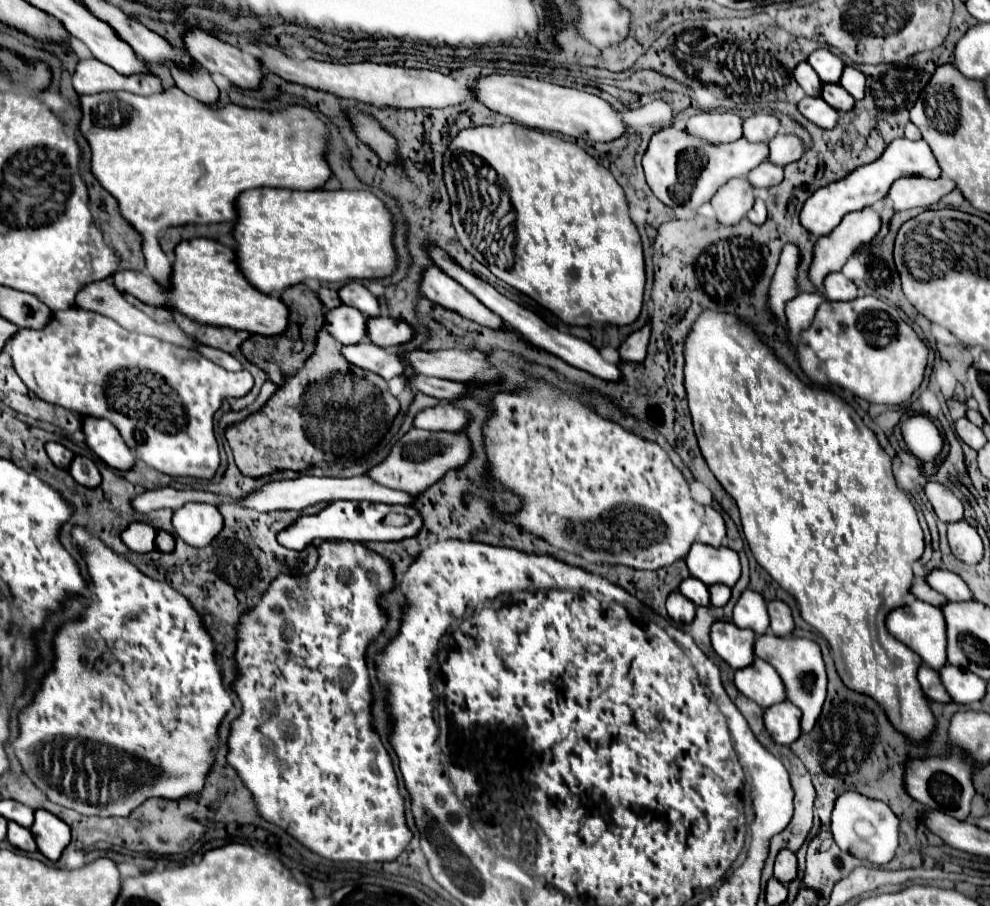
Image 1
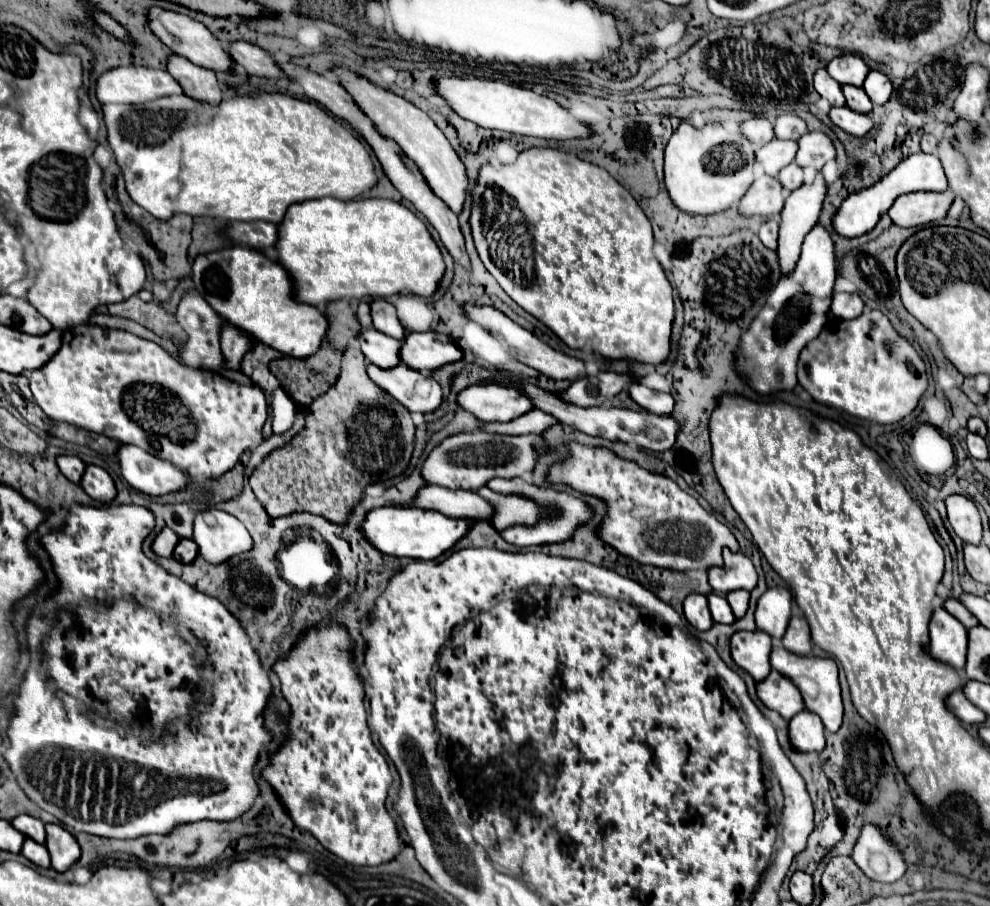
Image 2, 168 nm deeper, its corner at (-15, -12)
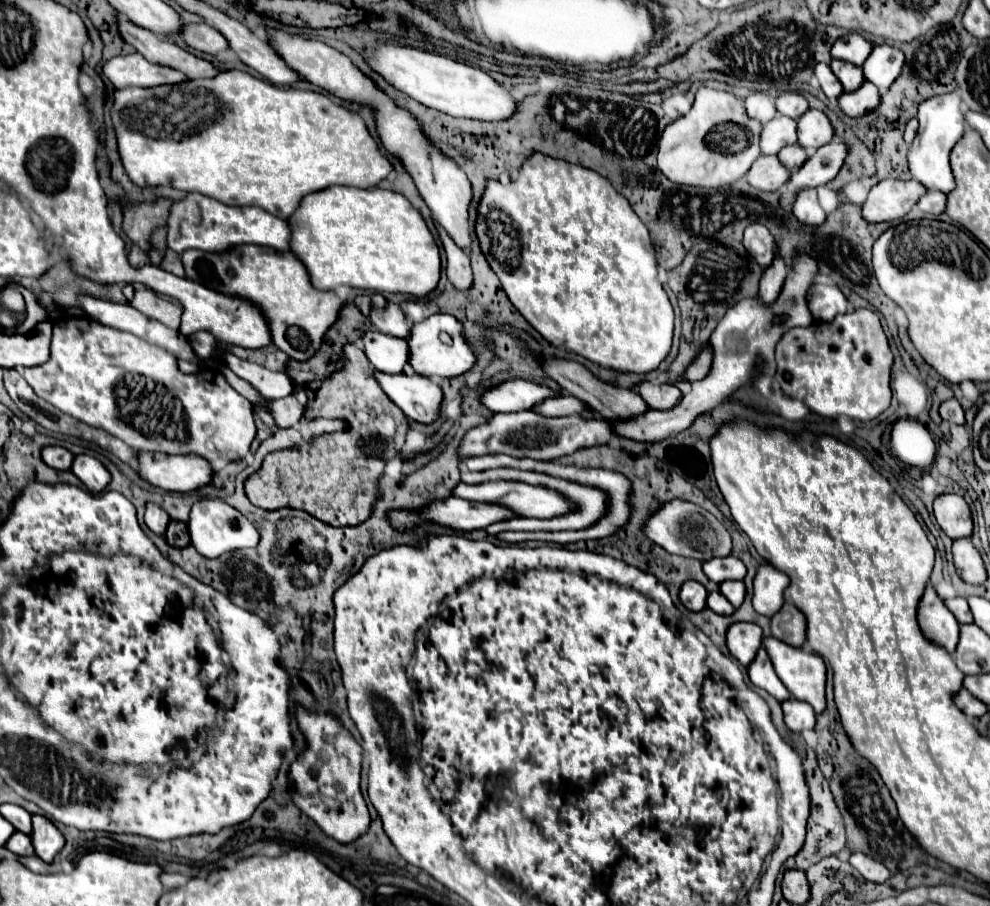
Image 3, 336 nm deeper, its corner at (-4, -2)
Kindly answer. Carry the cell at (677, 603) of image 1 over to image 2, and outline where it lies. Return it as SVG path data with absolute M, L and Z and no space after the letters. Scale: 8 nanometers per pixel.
M703 594L687 596L683 604L683 612L685 612L687 622L697 630L707 630L713 624L709 608L707 608L707 598Z

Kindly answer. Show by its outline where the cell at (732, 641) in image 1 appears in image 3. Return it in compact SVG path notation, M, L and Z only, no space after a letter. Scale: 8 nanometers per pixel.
M736 622L728 628L726 634L726 644L730 648L730 654L744 666L748 666L760 644L762 644L762 628L758 624L750 624L750 622Z

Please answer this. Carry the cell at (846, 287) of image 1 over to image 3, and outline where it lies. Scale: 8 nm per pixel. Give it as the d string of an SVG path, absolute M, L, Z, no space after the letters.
M812 284L812 290L808 290L808 310L812 310L812 320L830 322L836 314L848 310L848 300L836 286Z

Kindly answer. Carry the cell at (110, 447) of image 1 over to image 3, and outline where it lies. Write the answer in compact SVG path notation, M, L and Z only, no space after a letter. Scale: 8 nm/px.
M138 452L140 476L170 492L192 492L210 484L214 470L208 460L190 456L168 456L160 452Z

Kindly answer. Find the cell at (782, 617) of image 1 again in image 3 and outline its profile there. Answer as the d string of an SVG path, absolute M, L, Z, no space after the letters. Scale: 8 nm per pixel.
M784 604L780 612L772 616L772 636L784 640L790 646L800 648L806 640L806 618L794 604Z

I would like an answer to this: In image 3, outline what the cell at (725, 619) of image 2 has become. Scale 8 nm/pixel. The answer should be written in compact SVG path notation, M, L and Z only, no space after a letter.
M710 592L710 596L708 596L708 608L710 610L714 610L716 614L722 614L722 616L730 616L730 614L734 614L734 606L722 596L722 592Z

